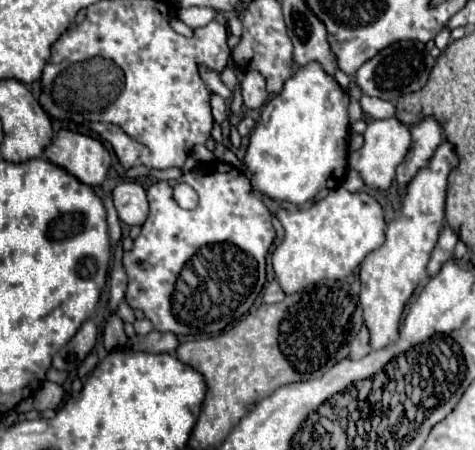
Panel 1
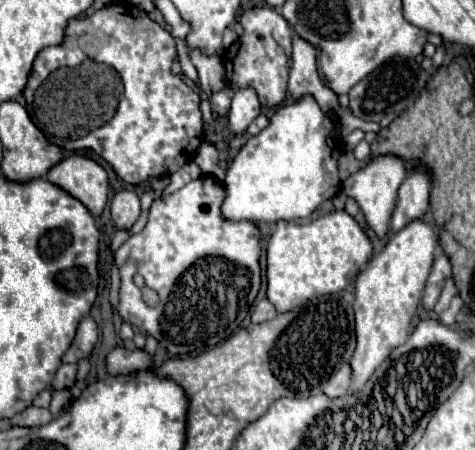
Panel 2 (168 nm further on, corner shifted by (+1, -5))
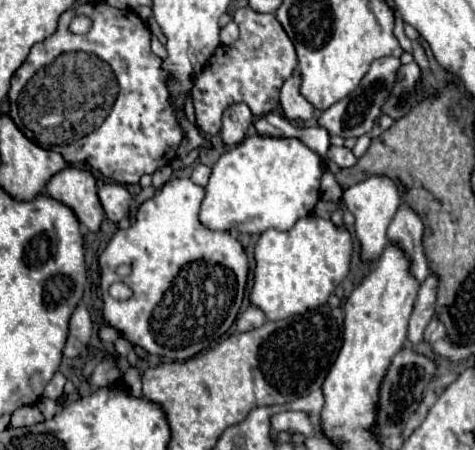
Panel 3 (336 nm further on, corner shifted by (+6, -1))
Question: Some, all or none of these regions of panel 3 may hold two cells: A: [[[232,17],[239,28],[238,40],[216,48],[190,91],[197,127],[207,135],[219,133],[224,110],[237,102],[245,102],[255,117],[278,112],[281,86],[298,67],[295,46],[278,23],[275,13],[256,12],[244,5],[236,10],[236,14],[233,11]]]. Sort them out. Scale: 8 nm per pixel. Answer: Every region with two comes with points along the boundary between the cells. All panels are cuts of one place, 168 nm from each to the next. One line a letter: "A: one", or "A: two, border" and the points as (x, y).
A: one

